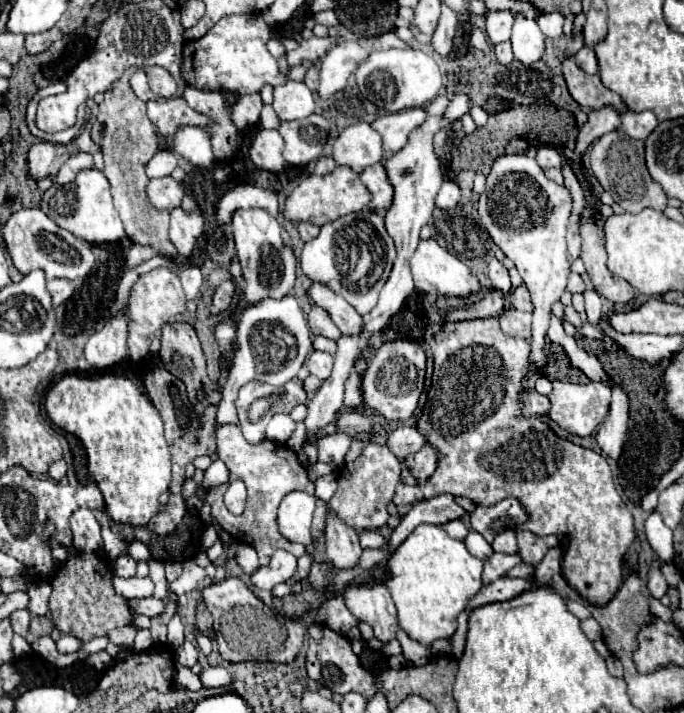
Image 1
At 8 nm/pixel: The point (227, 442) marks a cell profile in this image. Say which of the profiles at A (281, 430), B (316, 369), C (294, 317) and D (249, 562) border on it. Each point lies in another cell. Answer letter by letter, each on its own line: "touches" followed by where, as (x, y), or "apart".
A: touches (275, 442)
B: apart
C: touches (227, 423)
D: touches (250, 546)

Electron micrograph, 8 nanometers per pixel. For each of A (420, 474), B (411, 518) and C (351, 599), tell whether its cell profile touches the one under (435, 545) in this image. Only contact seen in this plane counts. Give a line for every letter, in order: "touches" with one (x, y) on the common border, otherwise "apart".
A: apart
B: touches (412, 531)
C: touches (394, 605)

